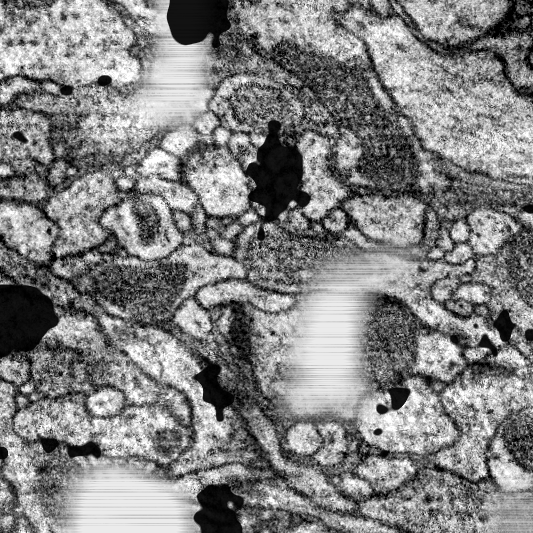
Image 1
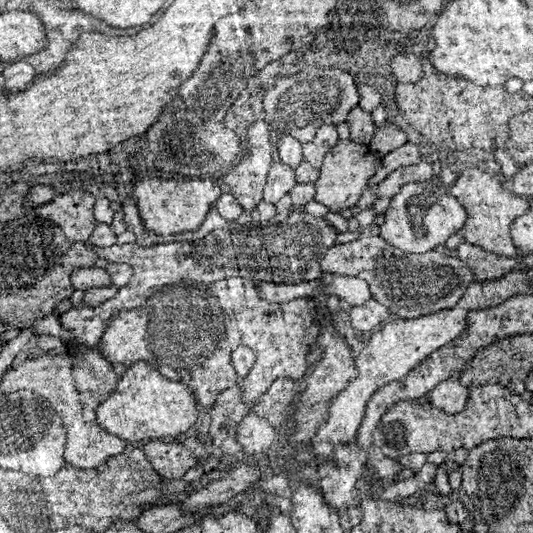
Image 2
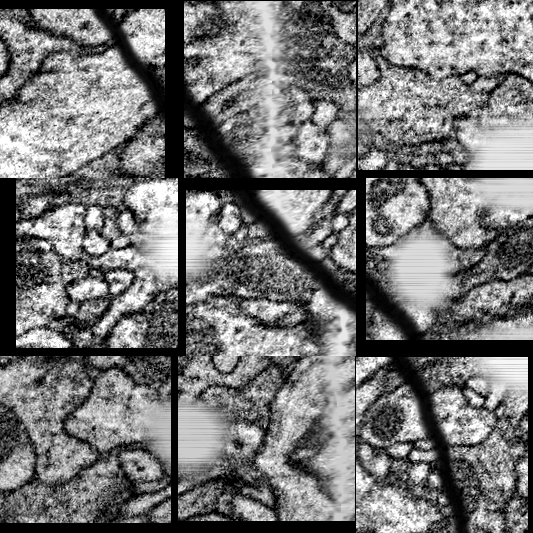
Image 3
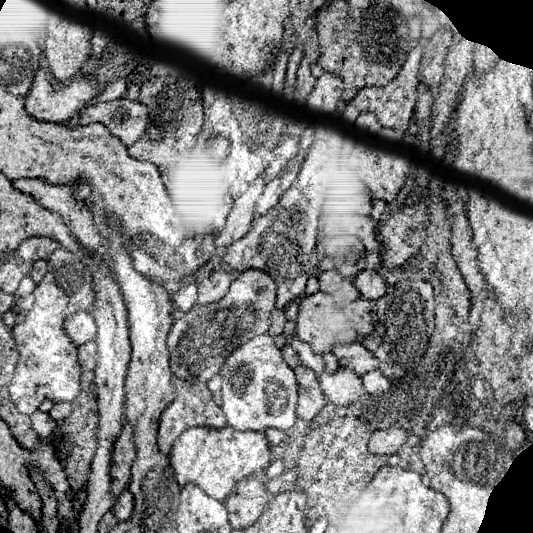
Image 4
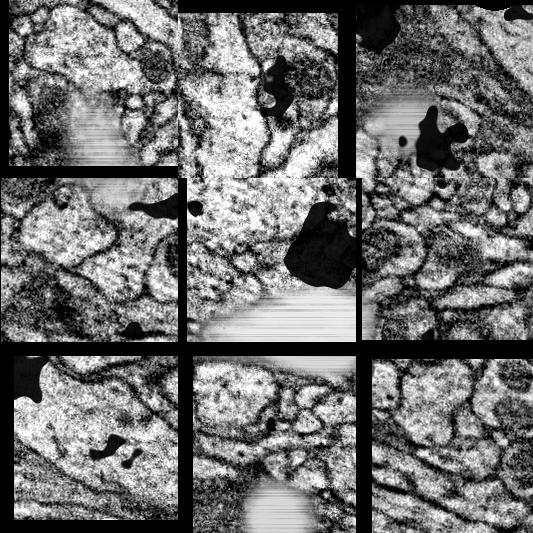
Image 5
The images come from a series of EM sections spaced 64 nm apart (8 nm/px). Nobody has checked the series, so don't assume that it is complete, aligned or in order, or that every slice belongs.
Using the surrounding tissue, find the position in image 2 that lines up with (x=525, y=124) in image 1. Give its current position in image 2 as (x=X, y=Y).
(x=43, y=106)

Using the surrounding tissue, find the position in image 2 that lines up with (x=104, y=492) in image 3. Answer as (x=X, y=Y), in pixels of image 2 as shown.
(x=130, y=483)

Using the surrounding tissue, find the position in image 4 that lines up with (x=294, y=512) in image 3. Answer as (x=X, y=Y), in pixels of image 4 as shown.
(x=42, y=140)

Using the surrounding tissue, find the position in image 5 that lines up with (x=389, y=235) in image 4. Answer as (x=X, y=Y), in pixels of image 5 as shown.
(x=502, y=177)

